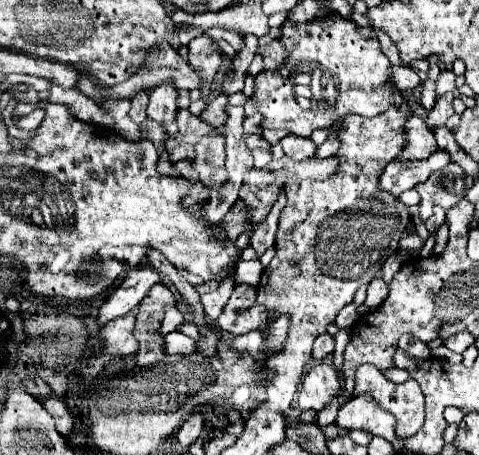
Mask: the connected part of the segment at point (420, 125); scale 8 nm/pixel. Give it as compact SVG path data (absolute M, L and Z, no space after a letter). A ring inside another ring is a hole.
M407 118L407 146L403 146L403 154L399 154L399 162L407 160L423 160L429 158L437 150L431 130L425 126L421 118Z

